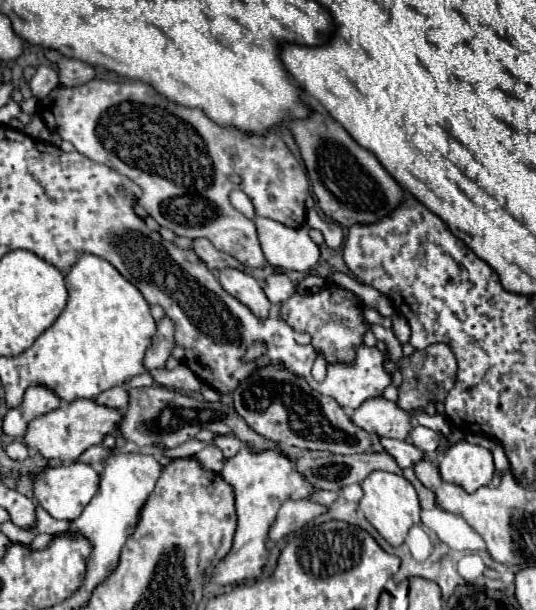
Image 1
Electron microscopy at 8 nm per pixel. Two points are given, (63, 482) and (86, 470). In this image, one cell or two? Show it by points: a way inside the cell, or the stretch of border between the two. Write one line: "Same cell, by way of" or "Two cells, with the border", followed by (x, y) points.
Same cell, by way of (74, 482)

